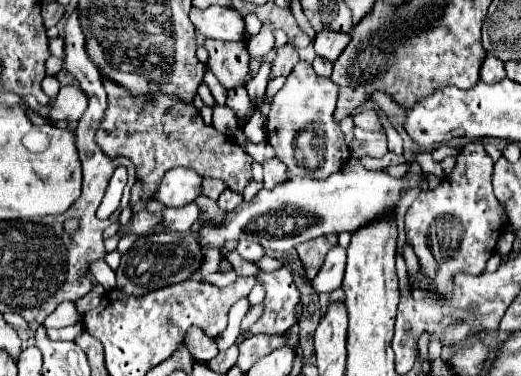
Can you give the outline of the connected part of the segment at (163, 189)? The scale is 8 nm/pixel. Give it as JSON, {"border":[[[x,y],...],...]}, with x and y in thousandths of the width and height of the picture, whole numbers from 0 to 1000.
{"border":[[[336,444],[313,465],[313,481],[290,519],[290,529],[313,540],[317,551],[351,551],[367,540],[382,513],[386,471],[378,465],[378,455],[359,444]]]}

